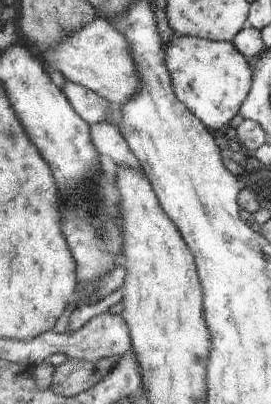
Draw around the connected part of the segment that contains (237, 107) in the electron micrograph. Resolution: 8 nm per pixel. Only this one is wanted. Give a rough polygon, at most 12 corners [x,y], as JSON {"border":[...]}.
{"border":[[177,35],[178,97],[211,131],[241,113],[255,70],[233,41]]}

